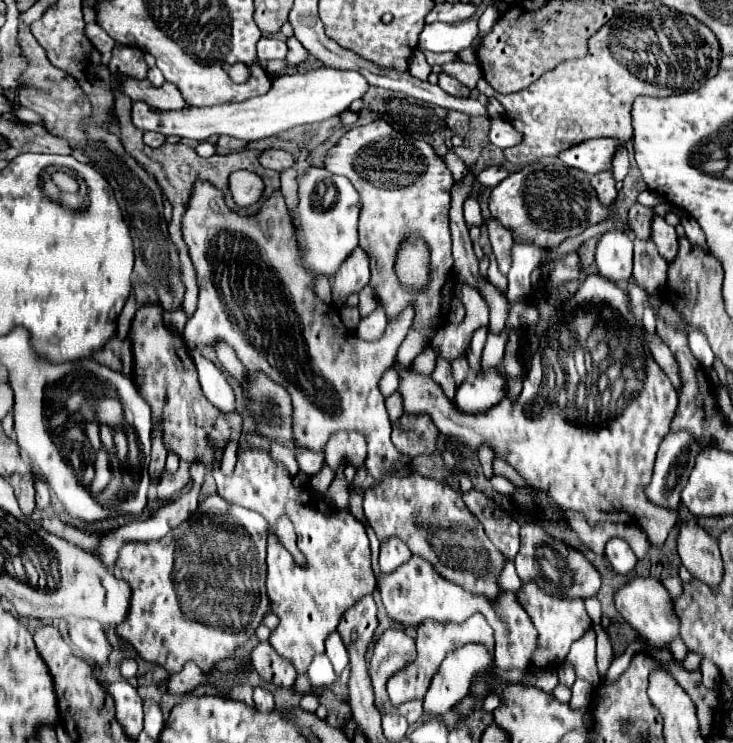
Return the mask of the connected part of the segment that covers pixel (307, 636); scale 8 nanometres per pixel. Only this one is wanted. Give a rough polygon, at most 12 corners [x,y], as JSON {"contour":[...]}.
{"contour":[[261,448],[217,470],[223,500],[287,516],[273,532],[269,644],[305,674],[343,612],[375,590],[371,546],[349,510],[295,490]]}

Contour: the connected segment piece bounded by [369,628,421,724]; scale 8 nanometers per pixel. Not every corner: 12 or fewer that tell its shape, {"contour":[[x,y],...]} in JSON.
{"contour":[[401,628],[379,636],[371,656],[375,706],[381,714],[421,714],[419,702],[395,708],[385,692],[391,672],[415,660],[415,642]]}

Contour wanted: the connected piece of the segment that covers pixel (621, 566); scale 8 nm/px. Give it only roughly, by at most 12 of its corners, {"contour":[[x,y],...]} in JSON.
{"contour":[[611,538],[605,554],[617,574],[629,574],[635,552],[623,538]]}

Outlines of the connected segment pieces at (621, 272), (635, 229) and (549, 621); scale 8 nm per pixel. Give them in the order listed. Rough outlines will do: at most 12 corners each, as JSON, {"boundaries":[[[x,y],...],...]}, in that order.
{"boundaries":[[[627,232],[603,234],[595,252],[597,270],[627,286],[633,240]],[[629,208],[627,224],[635,238],[651,236],[653,208]],[[523,584],[519,602],[539,630],[533,666],[561,664],[591,630],[583,600]]]}

